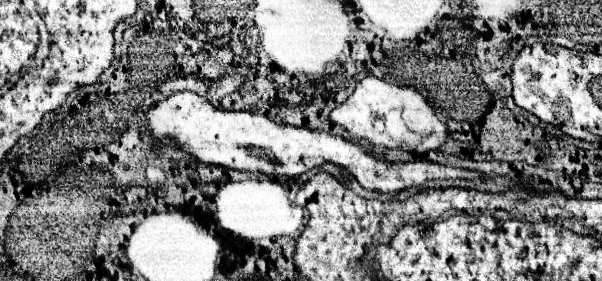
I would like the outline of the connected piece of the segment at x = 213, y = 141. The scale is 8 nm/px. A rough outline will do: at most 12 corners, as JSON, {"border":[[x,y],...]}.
{"border":[[176,92],[154,138],[234,170],[300,176],[332,162],[362,188],[482,180],[430,160],[388,162],[342,136],[218,110]]}

